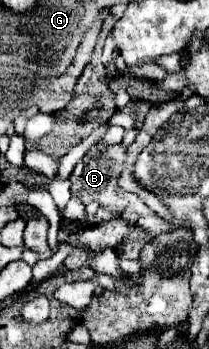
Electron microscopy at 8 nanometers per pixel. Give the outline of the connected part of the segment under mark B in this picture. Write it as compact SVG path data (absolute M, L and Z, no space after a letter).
M124 145L92 147L72 171L72 193L78 193L84 203L98 201L100 207L120 213L124 201L114 193L126 159Z

